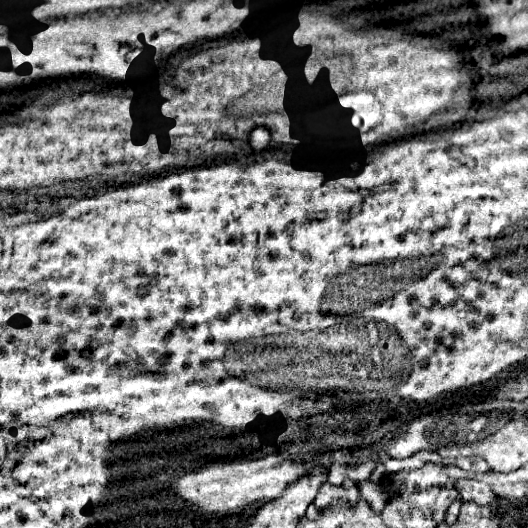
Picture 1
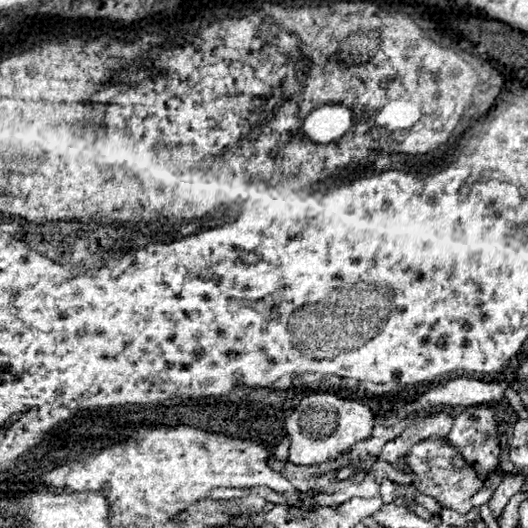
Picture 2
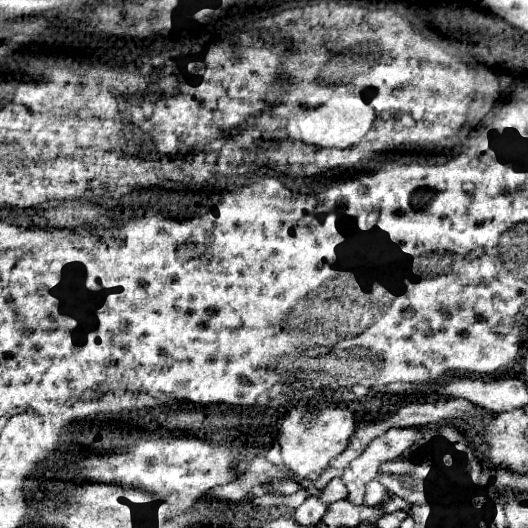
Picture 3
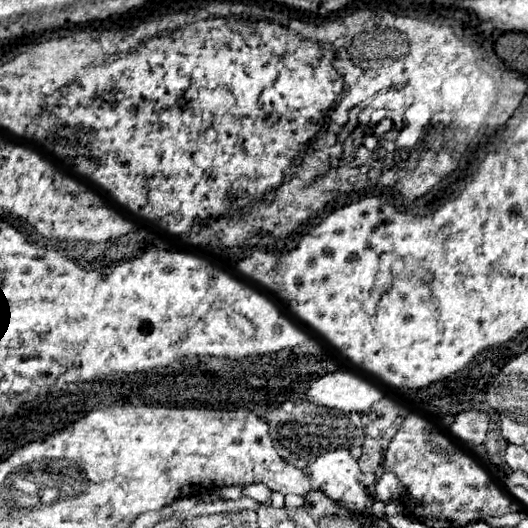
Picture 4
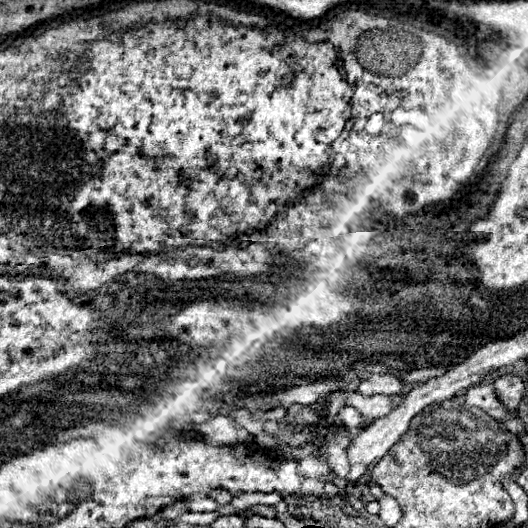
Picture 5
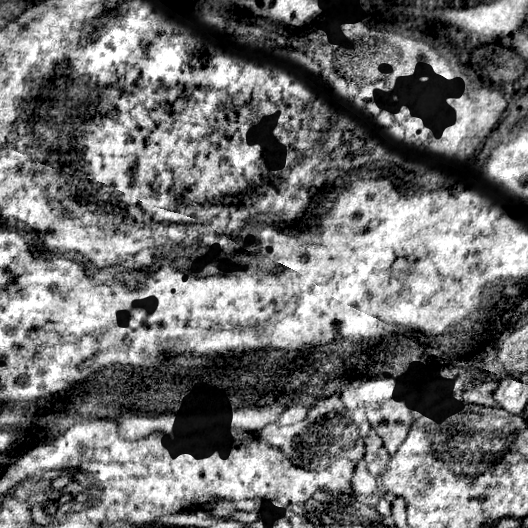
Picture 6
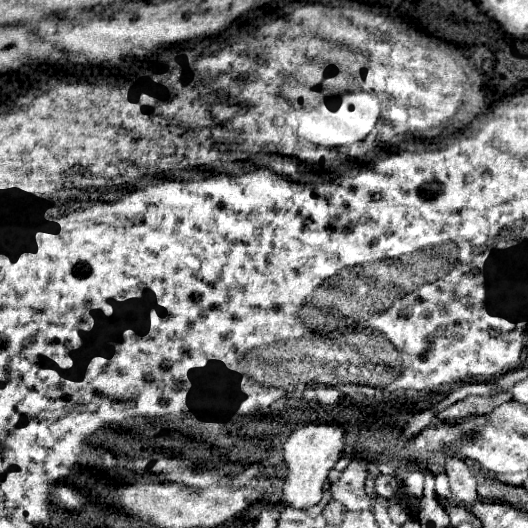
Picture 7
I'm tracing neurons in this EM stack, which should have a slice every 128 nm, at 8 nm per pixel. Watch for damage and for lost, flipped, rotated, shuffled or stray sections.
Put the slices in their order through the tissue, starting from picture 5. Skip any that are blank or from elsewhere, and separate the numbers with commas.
5, 6, 4, 2, 3, 7, 1

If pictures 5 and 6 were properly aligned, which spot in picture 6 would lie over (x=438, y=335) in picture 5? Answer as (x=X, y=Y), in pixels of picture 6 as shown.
(x=416, y=320)

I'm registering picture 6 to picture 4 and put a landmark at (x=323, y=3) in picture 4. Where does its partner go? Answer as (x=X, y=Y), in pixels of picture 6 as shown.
(x=300, y=12)

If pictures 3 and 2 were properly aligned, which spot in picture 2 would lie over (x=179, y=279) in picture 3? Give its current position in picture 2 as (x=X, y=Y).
(x=188, y=281)

